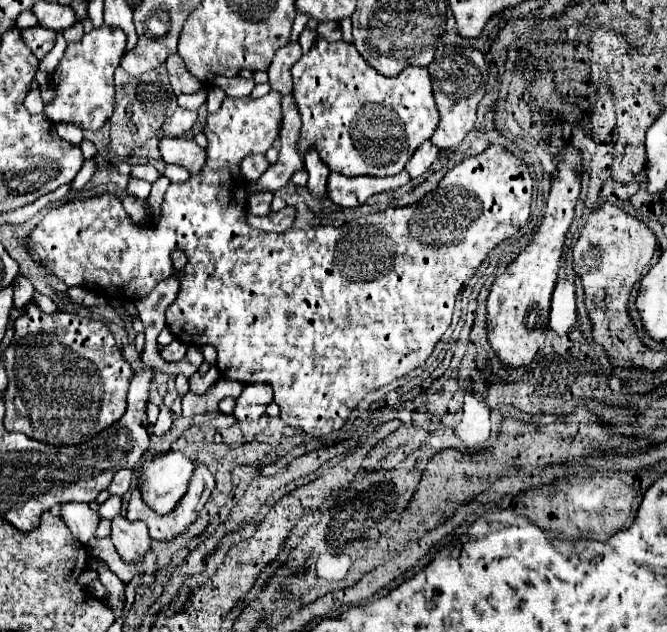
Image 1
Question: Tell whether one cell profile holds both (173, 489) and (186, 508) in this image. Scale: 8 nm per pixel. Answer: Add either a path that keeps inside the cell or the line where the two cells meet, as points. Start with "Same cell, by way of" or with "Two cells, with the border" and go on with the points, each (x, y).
Two cells, with the border (154, 510), (158, 514), (163, 515), (172, 511), (173, 507), (176, 507), (176, 504), (180, 502), (185, 491), (188, 489), (188, 484), (194, 471)

